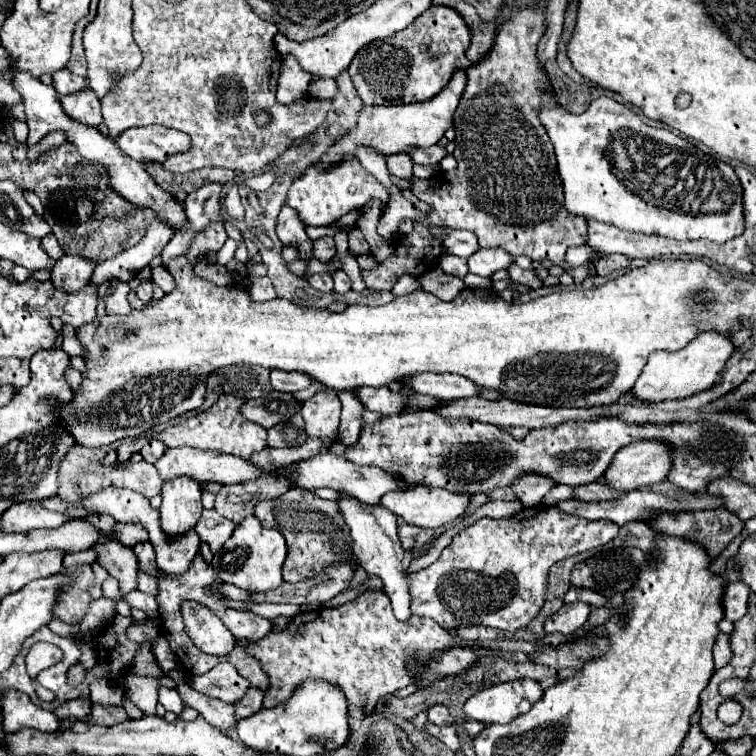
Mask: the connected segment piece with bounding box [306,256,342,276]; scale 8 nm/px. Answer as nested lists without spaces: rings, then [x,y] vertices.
[[[334,256],[330,262],[322,262],[322,260],[312,258],[312,260],[310,260],[310,266],[308,266],[308,270],[306,270],[306,276],[308,276],[308,274],[316,274],[316,272],[334,272],[336,268],[342,268],[342,262],[340,262],[338,256]]]

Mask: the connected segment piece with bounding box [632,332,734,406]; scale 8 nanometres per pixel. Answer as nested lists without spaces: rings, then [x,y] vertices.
[[[702,332],[696,340],[692,340],[686,348],[678,352],[666,352],[658,350],[650,354],[648,364],[644,366],[640,378],[636,380],[632,388],[634,400],[646,406],[656,406],[666,400],[684,400],[694,394],[700,394],[704,390],[710,390],[716,384],[718,374],[722,372],[726,360],[734,352],[734,346],[728,336],[716,334],[716,332]]]

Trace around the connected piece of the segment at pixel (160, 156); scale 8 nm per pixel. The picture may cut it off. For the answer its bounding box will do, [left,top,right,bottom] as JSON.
[112,126,190,164]

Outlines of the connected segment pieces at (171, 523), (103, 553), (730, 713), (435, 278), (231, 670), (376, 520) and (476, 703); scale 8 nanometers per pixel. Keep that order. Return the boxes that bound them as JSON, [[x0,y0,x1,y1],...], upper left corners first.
[[162,478,202,536],[94,538,138,592],[717,698,742,724],[418,266,466,300],[190,662,250,704],[338,494,412,622],[464,680,542,724]]

